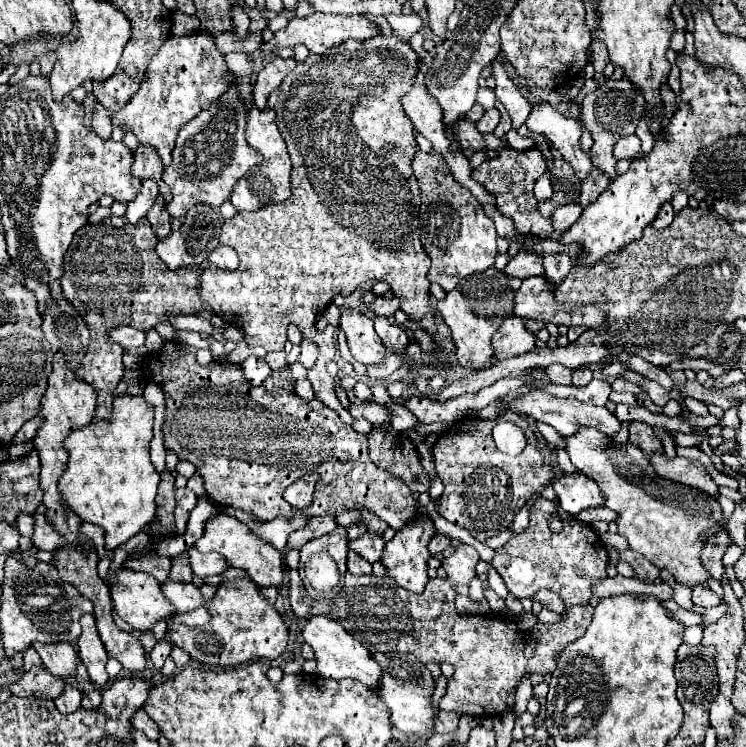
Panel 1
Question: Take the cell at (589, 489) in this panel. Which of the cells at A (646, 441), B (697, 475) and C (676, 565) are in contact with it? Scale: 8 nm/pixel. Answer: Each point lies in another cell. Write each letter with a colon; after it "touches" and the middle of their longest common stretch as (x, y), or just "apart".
A: apart
B: apart
C: touches (595, 483)

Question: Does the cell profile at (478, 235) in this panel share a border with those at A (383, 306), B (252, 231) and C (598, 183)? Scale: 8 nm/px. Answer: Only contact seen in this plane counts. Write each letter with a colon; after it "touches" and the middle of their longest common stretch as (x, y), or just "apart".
A: apart
B: touches (427, 254)
C: apart

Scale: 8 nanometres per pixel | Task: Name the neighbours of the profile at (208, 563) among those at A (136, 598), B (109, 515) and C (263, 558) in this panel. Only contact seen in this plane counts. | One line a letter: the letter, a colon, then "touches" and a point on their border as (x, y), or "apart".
A: apart
B: apart
C: touches (214, 552)

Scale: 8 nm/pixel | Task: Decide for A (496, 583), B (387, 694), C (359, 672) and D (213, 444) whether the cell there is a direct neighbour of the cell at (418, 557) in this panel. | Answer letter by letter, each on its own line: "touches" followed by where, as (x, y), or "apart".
A: apart
B: apart
C: apart
D: touches (409, 523)

